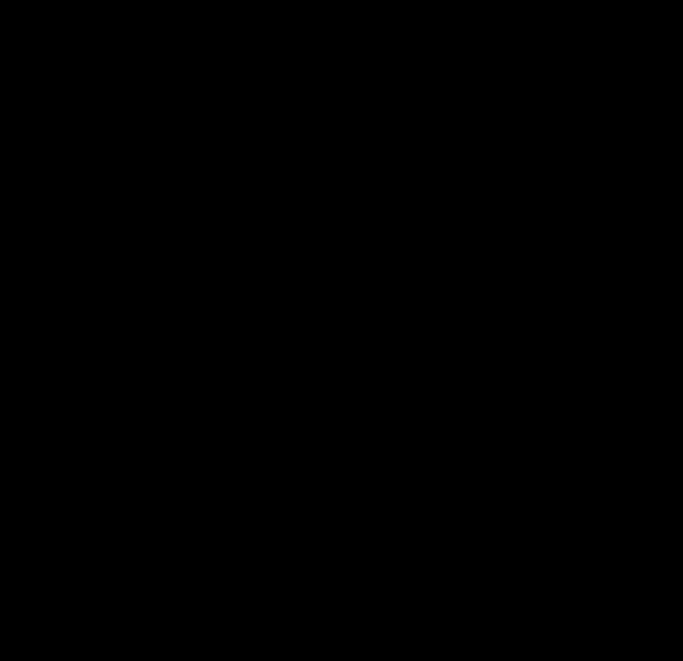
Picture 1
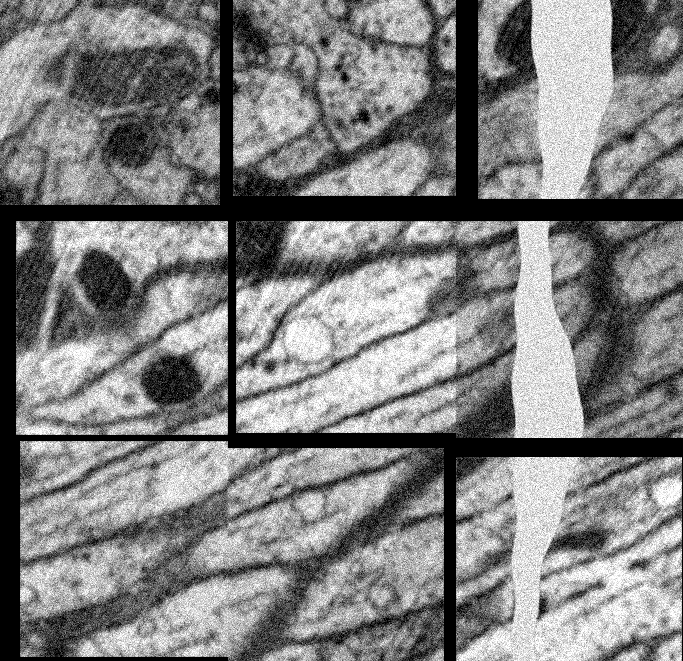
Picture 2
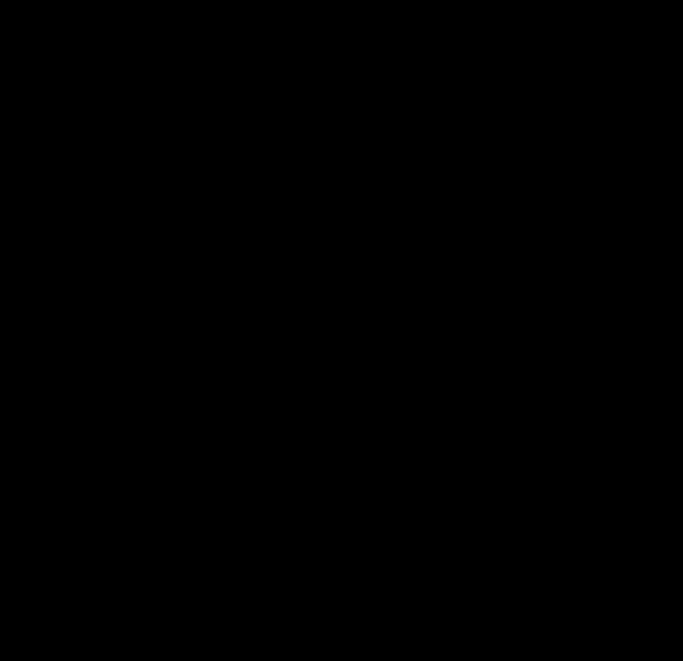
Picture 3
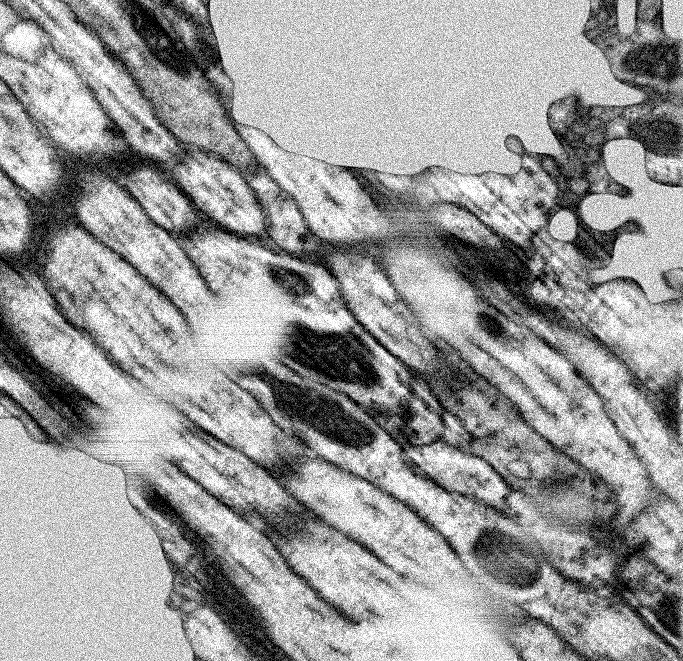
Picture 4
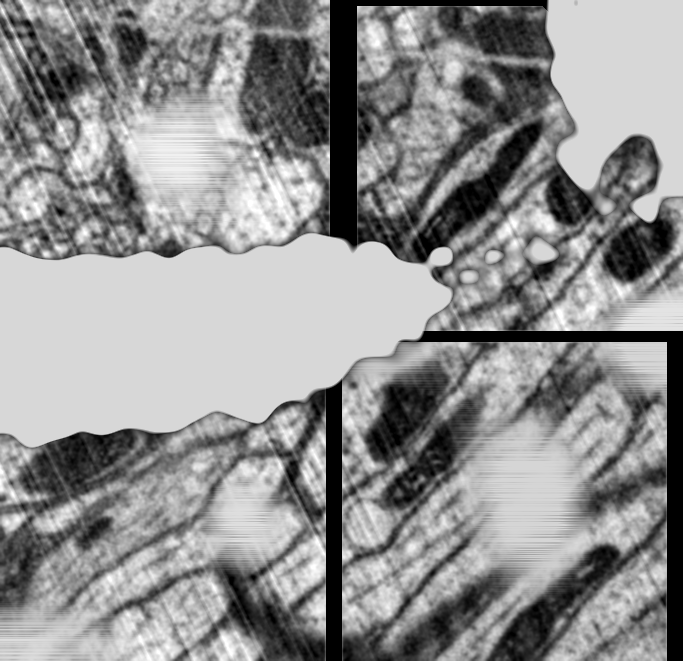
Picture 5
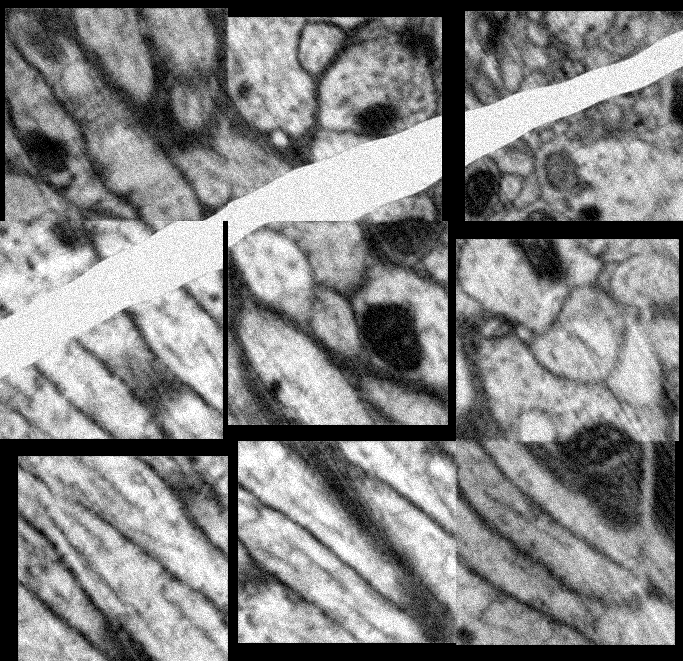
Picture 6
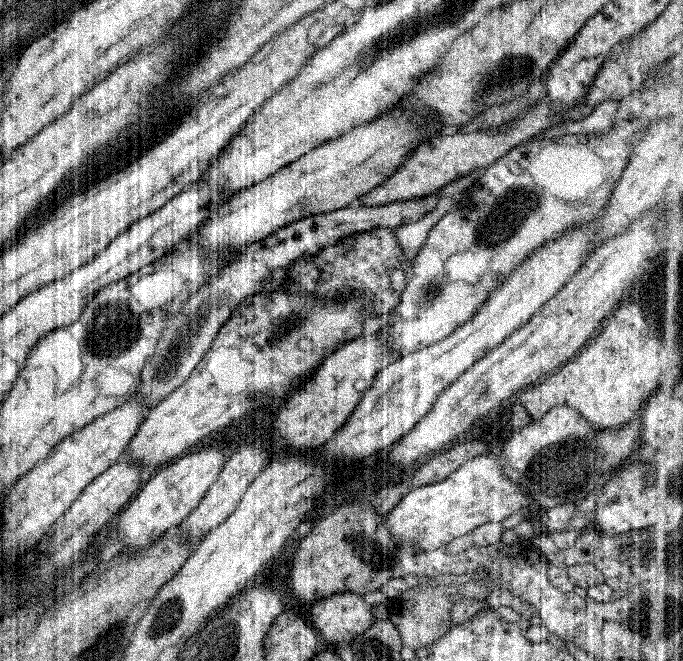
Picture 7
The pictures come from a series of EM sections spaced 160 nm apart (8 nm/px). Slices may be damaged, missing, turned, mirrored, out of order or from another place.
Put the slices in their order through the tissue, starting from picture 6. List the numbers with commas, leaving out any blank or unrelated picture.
6, 2, 5, 4, 7

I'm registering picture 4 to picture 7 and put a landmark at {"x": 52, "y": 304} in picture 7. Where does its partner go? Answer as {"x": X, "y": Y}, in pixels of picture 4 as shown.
{"x": 67, "y": 354}

